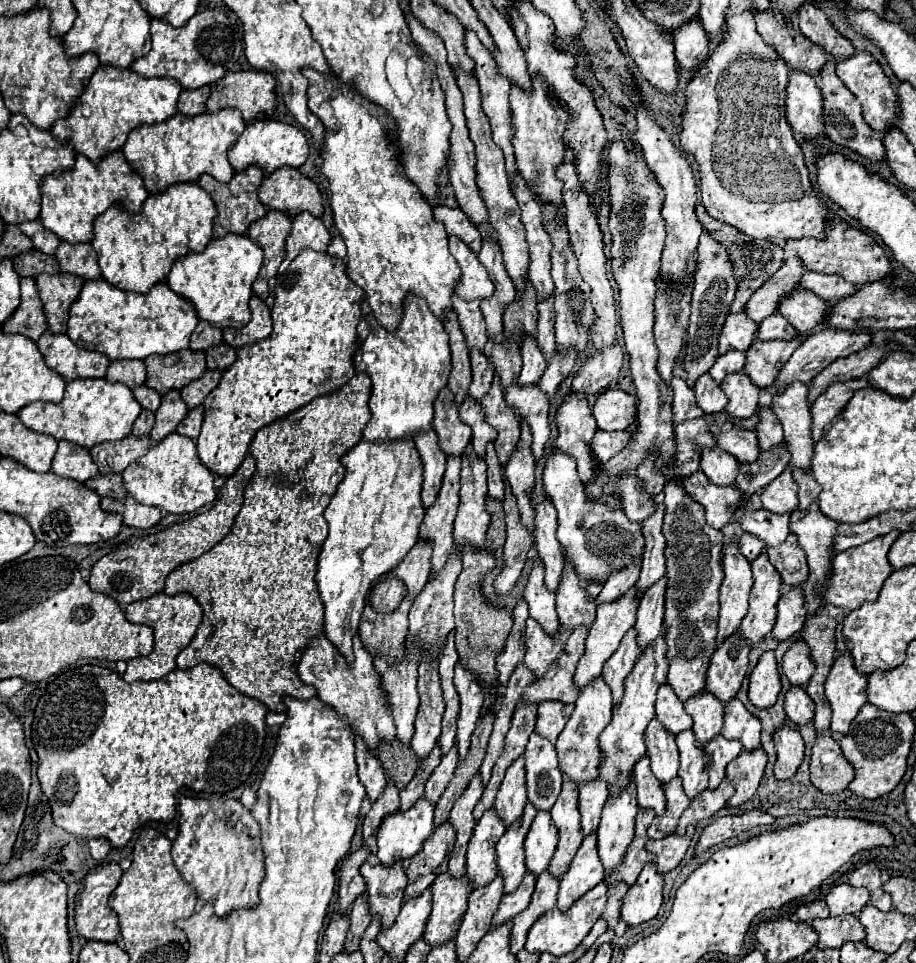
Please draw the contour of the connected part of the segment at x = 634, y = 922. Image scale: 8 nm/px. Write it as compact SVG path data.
M646 864L634 886L628 888L622 898L620 920L628 926L638 926L652 920L662 906L662 886L664 876L658 876L654 864Z

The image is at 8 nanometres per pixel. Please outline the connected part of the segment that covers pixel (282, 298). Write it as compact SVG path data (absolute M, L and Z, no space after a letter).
M302 252L290 266L276 276L274 284L274 310L272 322L274 330L266 340L258 344L248 344L238 350L236 362L224 370L222 380L210 396L204 400L204 424L196 440L200 462L216 476L232 476L246 456L254 434L288 416L318 396L326 396L336 388L342 388L354 374L352 354L356 348L356 326L362 320L360 304L364 300L362 288L358 288L346 274L344 260L320 252Z

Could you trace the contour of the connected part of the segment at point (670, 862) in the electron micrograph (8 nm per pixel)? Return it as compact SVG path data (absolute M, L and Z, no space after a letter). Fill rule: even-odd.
M688 828L686 834L682 834L682 836L670 834L662 840L648 840L646 842L646 850L656 854L656 866L658 866L660 874L674 870L682 862L684 854L690 846L692 834L694 834L694 828Z

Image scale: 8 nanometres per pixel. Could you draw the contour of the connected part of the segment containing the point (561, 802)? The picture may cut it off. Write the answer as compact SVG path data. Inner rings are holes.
M564 776L562 792L556 800L556 804L550 810L552 820L560 832L560 842L556 846L556 852L550 862L552 876L562 876L566 868L570 866L570 860L574 858L574 852L578 850L578 844L582 844L582 826L580 826L580 812L578 812L578 788L576 782Z

